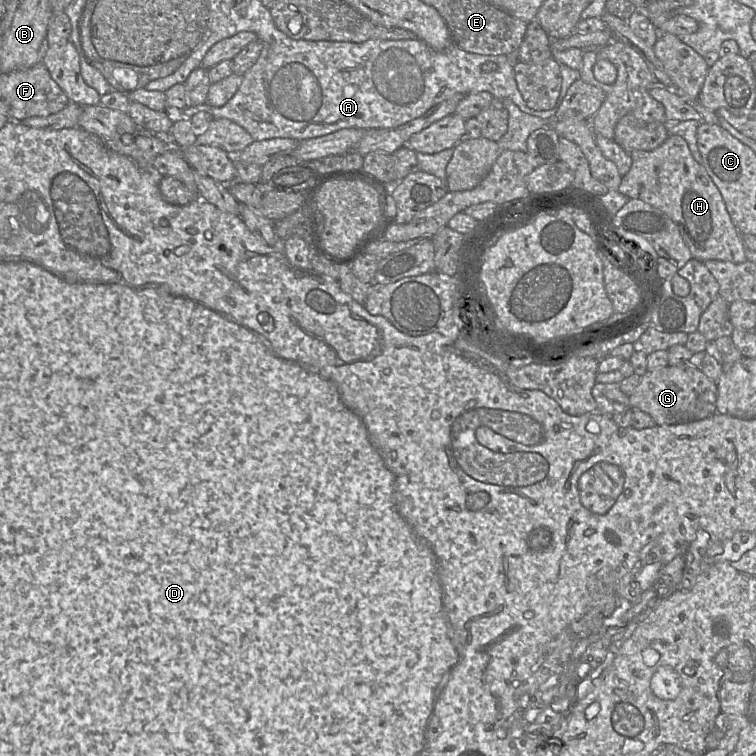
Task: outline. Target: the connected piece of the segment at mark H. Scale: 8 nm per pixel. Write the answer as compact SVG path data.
M669 135L656 149L633 151L630 155L632 165L622 177L618 189L621 194L663 211L678 226L693 258L734 263L747 260L740 232L731 220L720 191L705 167L695 161L683 137Z

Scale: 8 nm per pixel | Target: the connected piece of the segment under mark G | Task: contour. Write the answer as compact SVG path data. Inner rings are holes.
M689 363L647 370L629 396L630 406L649 414L656 425L702 420L717 413L717 382Z

